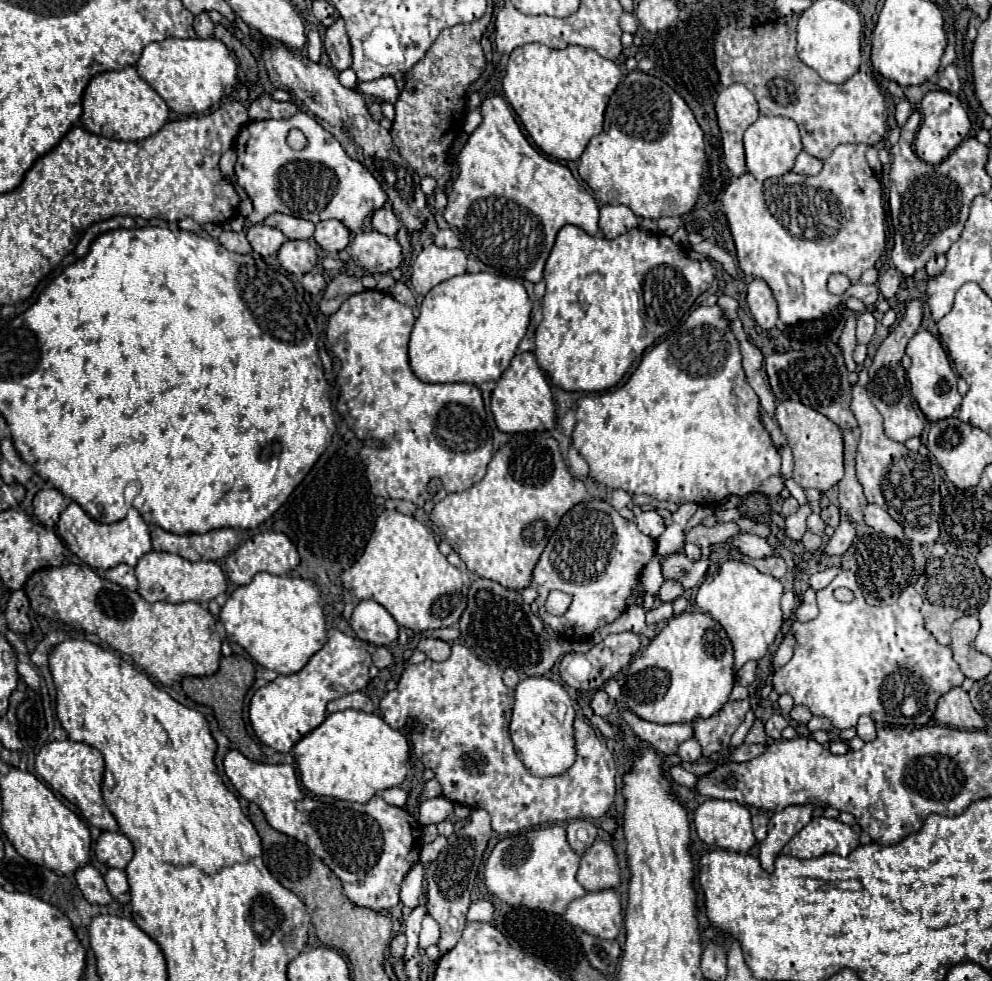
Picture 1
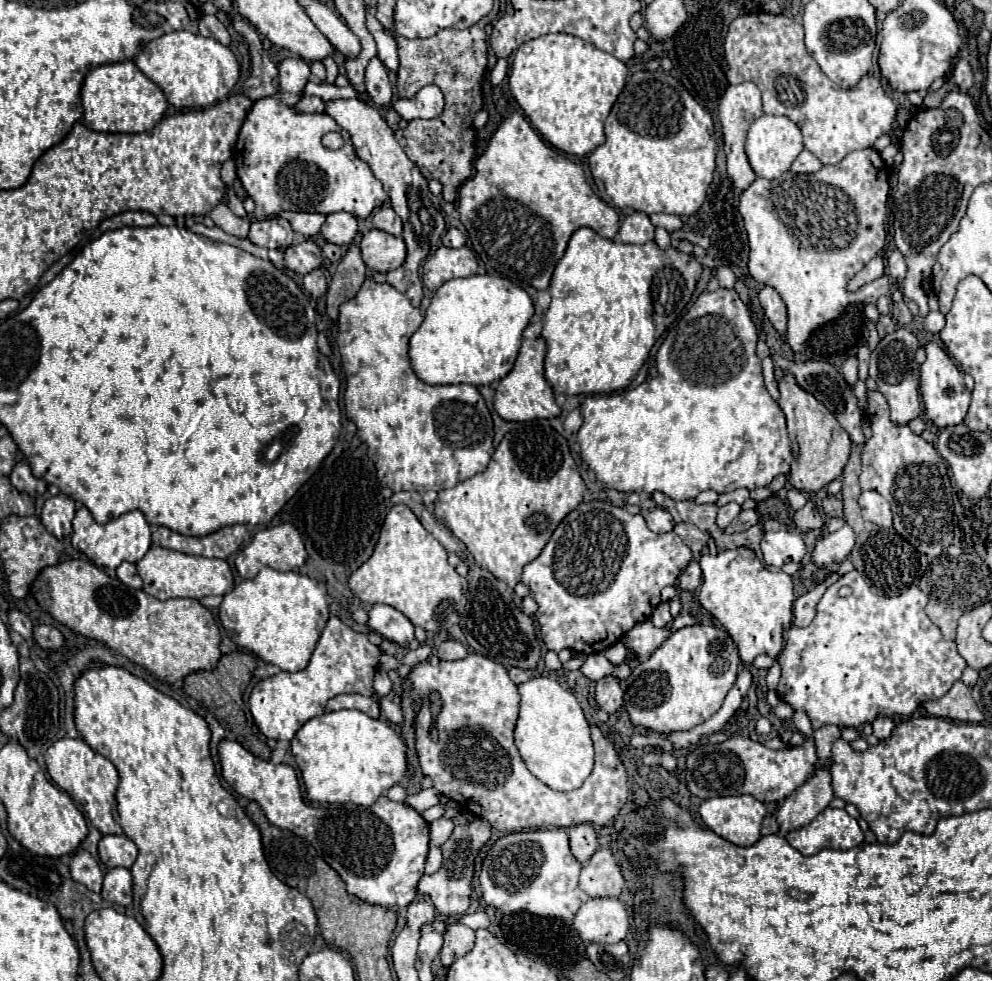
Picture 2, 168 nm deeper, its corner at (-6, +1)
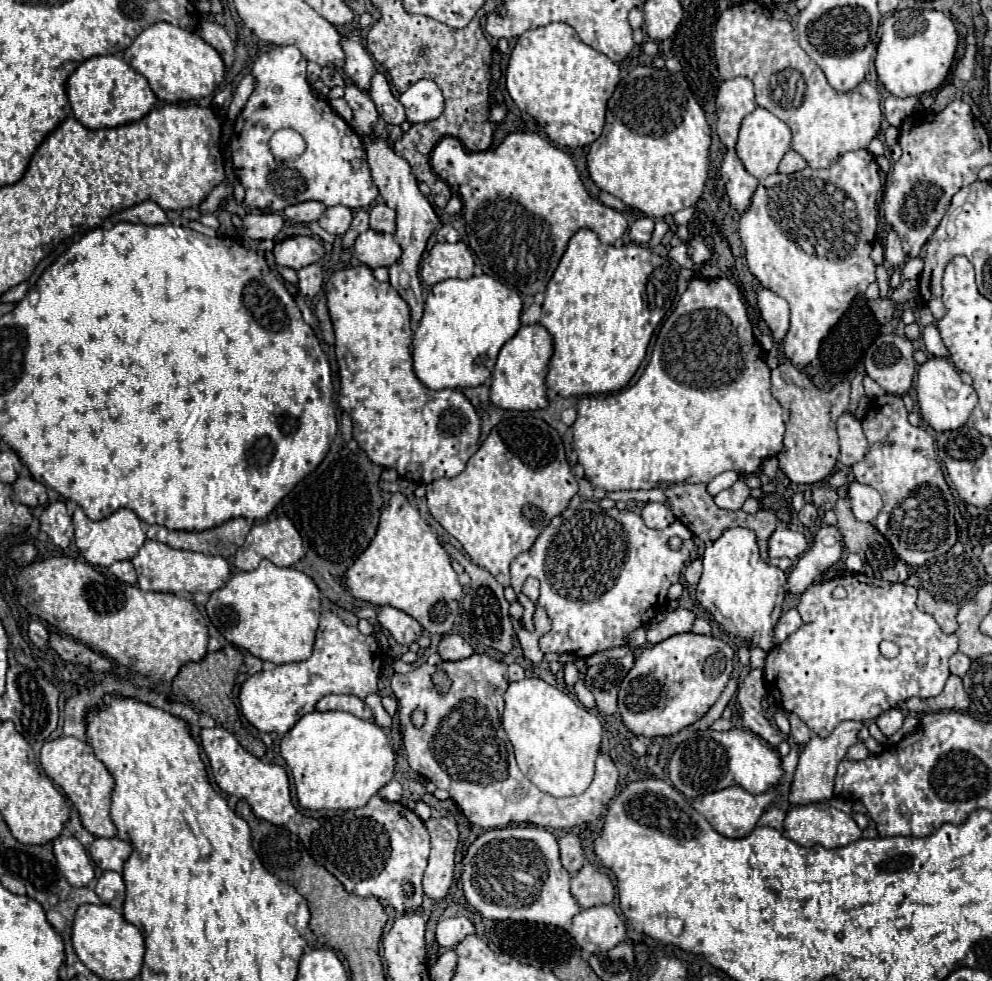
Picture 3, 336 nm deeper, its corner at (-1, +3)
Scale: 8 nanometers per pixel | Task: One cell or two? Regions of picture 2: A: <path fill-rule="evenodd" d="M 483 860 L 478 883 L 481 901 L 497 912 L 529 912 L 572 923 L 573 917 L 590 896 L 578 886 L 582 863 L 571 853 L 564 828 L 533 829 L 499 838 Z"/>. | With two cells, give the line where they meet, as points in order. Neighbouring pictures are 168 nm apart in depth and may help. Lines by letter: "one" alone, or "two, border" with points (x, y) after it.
A: one

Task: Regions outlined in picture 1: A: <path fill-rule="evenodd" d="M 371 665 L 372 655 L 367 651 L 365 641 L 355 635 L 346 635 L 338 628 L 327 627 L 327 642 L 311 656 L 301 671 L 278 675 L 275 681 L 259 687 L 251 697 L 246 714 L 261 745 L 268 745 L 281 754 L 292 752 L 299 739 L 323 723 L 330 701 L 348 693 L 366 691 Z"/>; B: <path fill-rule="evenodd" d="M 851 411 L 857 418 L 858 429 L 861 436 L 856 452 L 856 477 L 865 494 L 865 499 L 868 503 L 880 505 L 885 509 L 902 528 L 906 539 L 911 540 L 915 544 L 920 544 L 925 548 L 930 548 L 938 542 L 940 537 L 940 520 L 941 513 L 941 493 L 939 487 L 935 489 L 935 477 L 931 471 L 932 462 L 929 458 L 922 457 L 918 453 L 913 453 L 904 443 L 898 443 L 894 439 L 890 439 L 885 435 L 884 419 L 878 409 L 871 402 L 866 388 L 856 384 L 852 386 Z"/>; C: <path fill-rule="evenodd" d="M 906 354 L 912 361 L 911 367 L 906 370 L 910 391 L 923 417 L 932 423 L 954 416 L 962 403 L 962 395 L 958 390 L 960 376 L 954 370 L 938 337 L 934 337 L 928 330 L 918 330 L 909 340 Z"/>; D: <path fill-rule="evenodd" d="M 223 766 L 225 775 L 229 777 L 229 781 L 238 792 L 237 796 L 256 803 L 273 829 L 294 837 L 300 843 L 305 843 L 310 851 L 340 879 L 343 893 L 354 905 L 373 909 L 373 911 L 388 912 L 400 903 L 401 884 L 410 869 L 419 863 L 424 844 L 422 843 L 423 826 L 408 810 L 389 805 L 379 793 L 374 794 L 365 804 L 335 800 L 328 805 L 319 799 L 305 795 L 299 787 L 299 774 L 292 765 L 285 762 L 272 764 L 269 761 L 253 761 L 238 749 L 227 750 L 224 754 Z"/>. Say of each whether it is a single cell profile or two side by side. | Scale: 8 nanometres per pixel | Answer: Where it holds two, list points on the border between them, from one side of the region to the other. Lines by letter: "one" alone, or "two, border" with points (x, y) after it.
A: one
B: one
C: one
D: one

